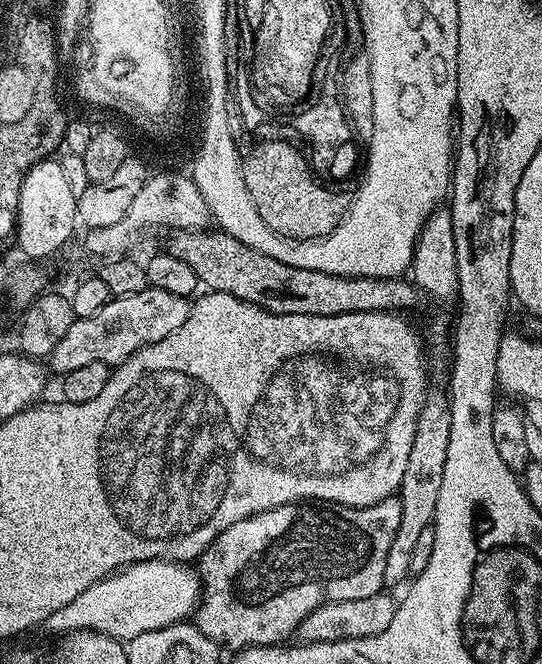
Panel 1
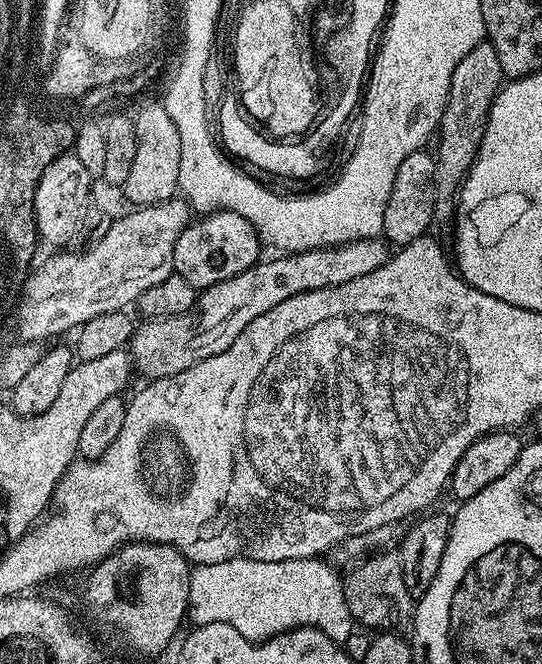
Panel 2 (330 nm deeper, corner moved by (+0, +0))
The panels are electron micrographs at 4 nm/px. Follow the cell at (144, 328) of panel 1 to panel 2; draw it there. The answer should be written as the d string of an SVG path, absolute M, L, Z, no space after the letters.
M377 238L355 240L334 248L280 254L275 257L277 260L265 259L250 270L242 270L242 274L234 278L226 278L226 282L203 289L196 297L196 305L186 310L186 314L174 314L161 320L144 320L141 328L139 325L128 341L126 351L132 358L132 367L148 380L182 374L182 370L206 358L222 354L222 350L226 350L230 342L234 342L234 338L238 338L238 334L242 334L242 330L246 330L246 326L258 318L258 314L274 310L278 302L286 302L286 298L294 298L294 294L322 290L362 278L362 274L370 274L370 270L378 270L378 266L386 264L389 255L389 245Z

